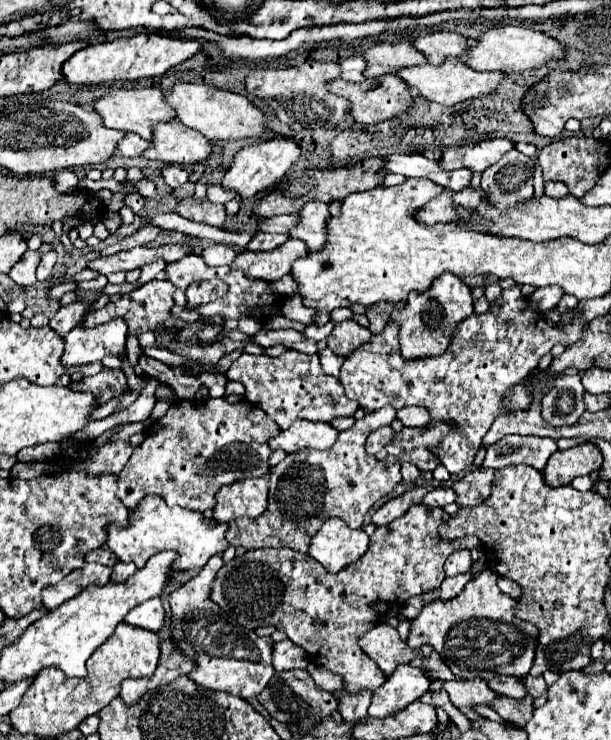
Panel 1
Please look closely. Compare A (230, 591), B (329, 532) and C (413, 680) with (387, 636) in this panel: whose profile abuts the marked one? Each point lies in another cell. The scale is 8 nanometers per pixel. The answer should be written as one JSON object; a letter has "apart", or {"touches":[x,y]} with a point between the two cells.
{"A":{"touches":[367,654]},"B":"apart","C":{"touches":[398,666]}}

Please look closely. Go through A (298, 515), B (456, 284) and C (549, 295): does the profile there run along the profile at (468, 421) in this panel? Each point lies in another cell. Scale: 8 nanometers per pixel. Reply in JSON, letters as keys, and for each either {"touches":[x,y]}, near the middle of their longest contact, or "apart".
{"A":{"touches":[383,406]},"B":{"touches":[425,356]},"C":{"touches":[533,308]}}

